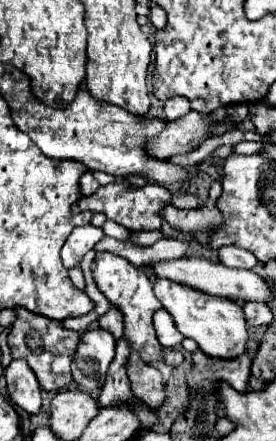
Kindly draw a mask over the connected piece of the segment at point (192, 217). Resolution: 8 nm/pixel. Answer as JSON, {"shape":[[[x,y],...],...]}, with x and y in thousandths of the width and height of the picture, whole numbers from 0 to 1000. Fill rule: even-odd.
{"shape":[[[775,410],[757,433],[757,447],[736,474],[692,474],[656,478],[620,465],[583,474],[583,497],[598,497],[627,519],[707,528],[707,524],[757,524],[764,515],[786,515],[801,506],[801,483],[779,474],[779,460],[804,438],[797,410]]]}

